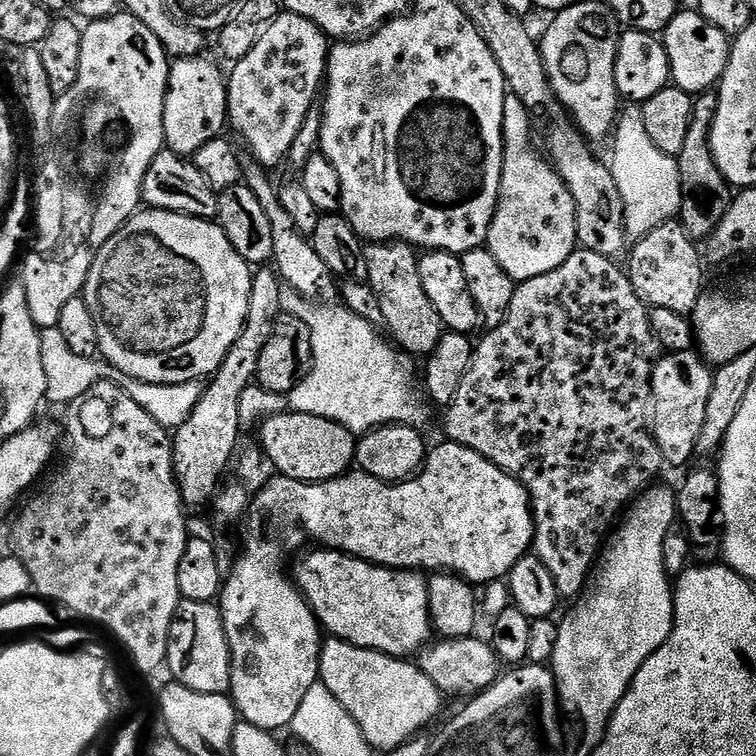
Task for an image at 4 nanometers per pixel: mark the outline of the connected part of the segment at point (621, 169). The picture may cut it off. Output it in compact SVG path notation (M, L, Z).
M628 106L619 113L614 125L615 136L610 167L614 182L618 182L618 194L622 194L624 231L633 241L637 241L679 213L679 166L677 157L662 154L662 150L650 142L650 134L646 134L646 122L642 122L640 106Z

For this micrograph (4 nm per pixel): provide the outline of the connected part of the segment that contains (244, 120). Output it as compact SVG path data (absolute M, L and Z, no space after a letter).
M285 11L283 14L276 17L271 24L268 25L263 34L258 38L258 42L254 42L254 50L250 50L250 54L246 54L246 58L235 61L231 65L232 73L229 71L226 76L226 83L228 86L228 122L227 127L233 128L234 131L240 135L239 143L245 144L248 147L247 155L261 164L266 169L275 169L275 164L284 164L288 159L288 151L290 146L294 146L294 138L298 138L298 130L302 130L302 122L306 122L306 114L314 107L318 100L318 93L322 88L322 81L326 76L326 69L328 67L328 49L330 47L329 37L325 36L322 29L314 22L310 22L306 18L302 18L298 14Z

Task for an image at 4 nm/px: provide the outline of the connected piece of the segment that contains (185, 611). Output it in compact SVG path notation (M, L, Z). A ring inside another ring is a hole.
M181 599L174 622L170 626L170 638L168 639L167 671L172 671L171 679L175 683L186 686L198 694L218 694L219 696L232 691L232 651L226 638L224 619L219 607L215 603L194 602Z

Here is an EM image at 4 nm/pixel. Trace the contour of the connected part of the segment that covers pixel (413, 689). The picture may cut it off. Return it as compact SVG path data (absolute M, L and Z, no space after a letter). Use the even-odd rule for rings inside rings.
M335 638L325 639L320 649L319 683L324 684L326 690L330 690L330 694L334 694L334 698L342 702L346 714L350 714L350 718L358 722L358 730L362 730L368 747L384 754L391 754L395 748L413 739L419 733L416 731L435 714L436 707L442 700L438 686L411 659L388 656L384 652L375 652L369 648L359 648L350 642Z

